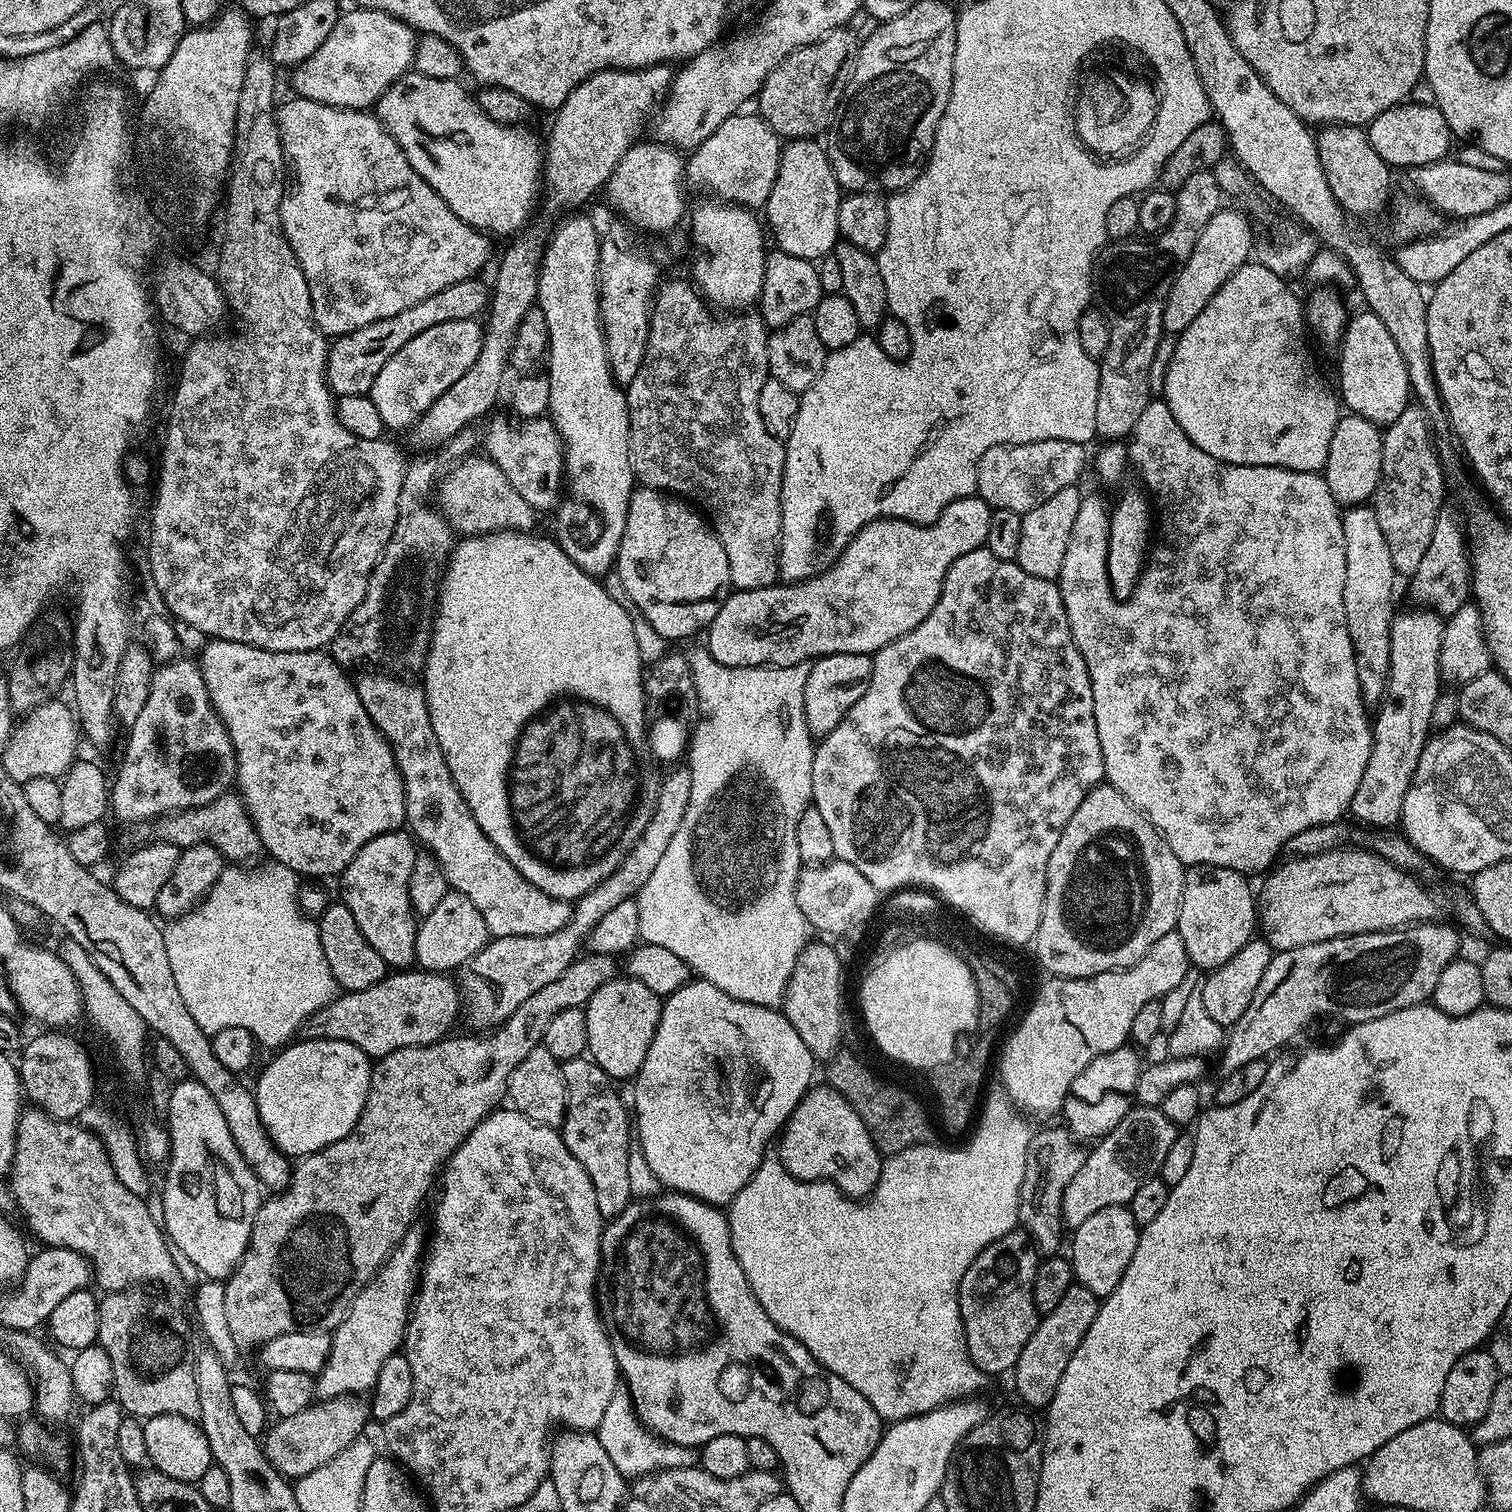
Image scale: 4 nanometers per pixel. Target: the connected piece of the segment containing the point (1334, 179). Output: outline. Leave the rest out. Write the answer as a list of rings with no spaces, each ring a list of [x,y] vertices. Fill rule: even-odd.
[[[1333,124],[1321,127],[1315,138],[1326,182],[1345,213],[1355,218],[1378,211],[1388,196],[1394,172],[1386,161],[1378,158],[1374,146],[1370,146],[1367,131],[1354,124]]]

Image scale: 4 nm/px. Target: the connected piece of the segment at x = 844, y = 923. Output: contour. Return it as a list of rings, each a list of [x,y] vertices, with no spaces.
[[[833,858],[826,864],[804,866],[796,880],[796,901],[798,908],[806,918],[809,929],[825,932],[828,938],[837,938],[843,932],[863,925],[862,922],[878,908],[878,893],[866,874],[850,862]]]

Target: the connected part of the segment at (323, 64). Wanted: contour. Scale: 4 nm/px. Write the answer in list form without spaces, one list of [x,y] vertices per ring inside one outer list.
[[[349,7],[348,13],[337,15],[336,25],[326,34],[326,42],[310,54],[301,64],[295,65],[292,72],[292,88],[301,100],[322,102],[335,108],[371,109],[386,94],[386,90],[412,68],[416,53],[417,33],[405,20],[394,18],[388,12],[373,8]]]

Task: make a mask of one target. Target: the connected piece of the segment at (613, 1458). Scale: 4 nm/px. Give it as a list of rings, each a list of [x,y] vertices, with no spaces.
[[[617,1386],[614,1398],[610,1398],[610,1406],[606,1406],[606,1414],[602,1422],[594,1429],[606,1454],[610,1454],[610,1462],[618,1466],[618,1470],[626,1478],[651,1476],[654,1472],[661,1472],[667,1468],[690,1468],[697,1463],[697,1449],[669,1444],[668,1441],[652,1435],[640,1422],[636,1415],[636,1408],[632,1404],[632,1395],[627,1387]]]

